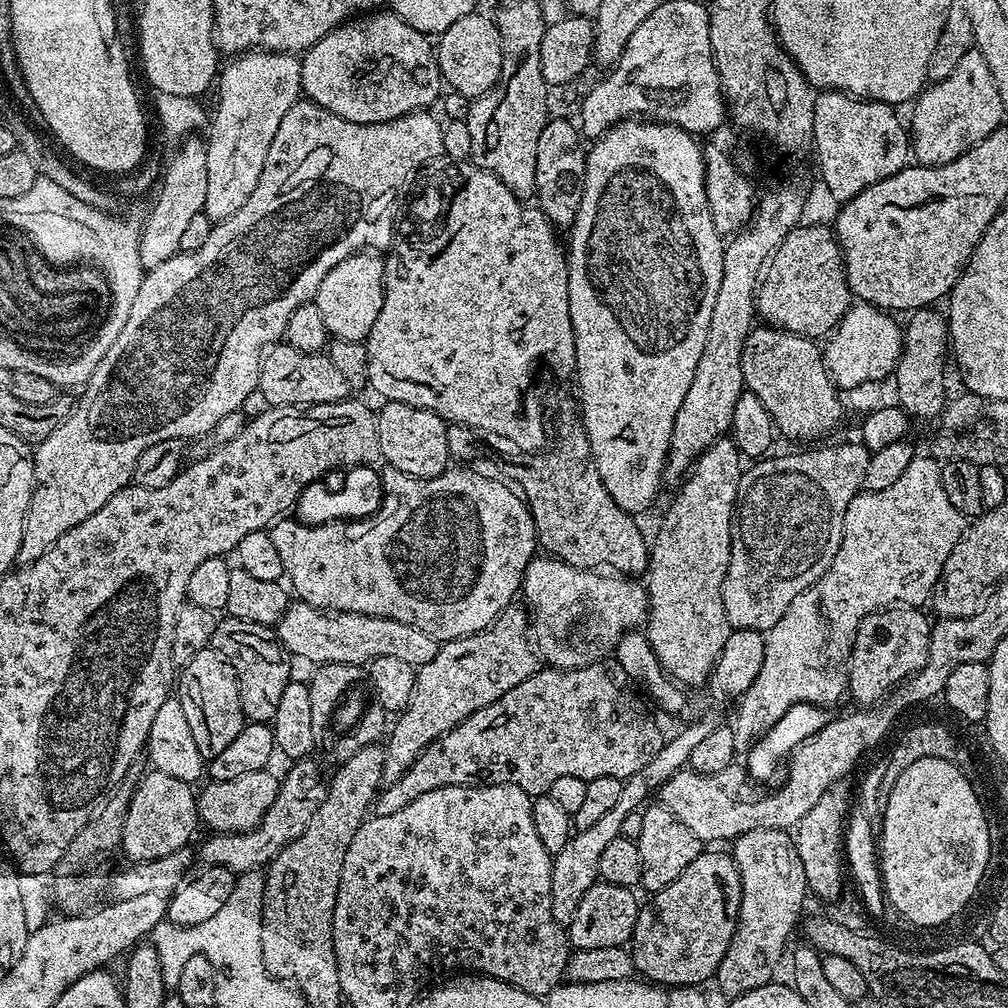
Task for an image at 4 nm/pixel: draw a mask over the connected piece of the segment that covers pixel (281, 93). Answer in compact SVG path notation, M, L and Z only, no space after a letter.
M249 50L239 53L228 65L223 65L218 76L220 97L216 109L210 112L206 135L206 202L204 213L213 222L223 222L246 203L246 198L258 186L262 162L270 151L270 142L278 134L286 110L301 99L301 57L291 52Z

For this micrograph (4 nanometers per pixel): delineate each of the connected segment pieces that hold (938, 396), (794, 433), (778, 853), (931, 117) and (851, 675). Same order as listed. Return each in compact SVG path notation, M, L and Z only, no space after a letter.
M935 307L915 309L907 317L908 325L902 328L904 347L900 349L900 360L896 364L896 396L899 407L909 417L928 420L939 417L946 407L944 396L944 359L950 356L948 322L943 311L935 312Z
M765 324L753 327L746 340L742 362L744 387L762 401L781 437L784 435L792 440L816 442L819 436L826 435L839 422L840 415L844 412L843 406L840 405L841 393L825 366L823 351L815 344L817 343L811 337L794 335Z
M771 828L737 836L730 855L740 871L742 902L736 933L714 977L714 984L720 987L724 998L741 996L758 986L773 983L775 976L772 975L779 970L780 959L783 956L785 959L788 939L801 923L804 896L809 895L806 870L802 870L796 841L785 829Z
M978 51L967 52L958 62L954 74L950 78L942 78L929 83L924 91L916 97L912 108L912 124L910 120L910 152L916 156L921 165L945 164L954 162L966 150L970 150L978 142L982 142L994 129L1001 127L1006 109L1002 106L1002 98L998 98L998 86L994 86L994 78L990 74L990 66L986 66L986 58Z
M893 606L862 618L848 670L848 692L860 703L857 705L872 706L883 701L893 689L926 666L933 621L920 612L923 611L916 606Z

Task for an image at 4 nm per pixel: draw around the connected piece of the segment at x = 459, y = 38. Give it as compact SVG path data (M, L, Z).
M477 10L458 18L450 30L440 33L434 44L436 65L440 68L443 83L453 92L469 98L480 96L496 84L502 70L502 42L500 31L491 15L483 16Z

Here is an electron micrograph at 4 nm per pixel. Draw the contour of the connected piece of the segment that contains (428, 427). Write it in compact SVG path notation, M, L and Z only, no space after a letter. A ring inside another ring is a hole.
M393 400L381 405L376 412L376 429L380 455L386 461L387 467L397 468L418 478L434 478L448 471L450 467L446 440L448 424L438 413Z

